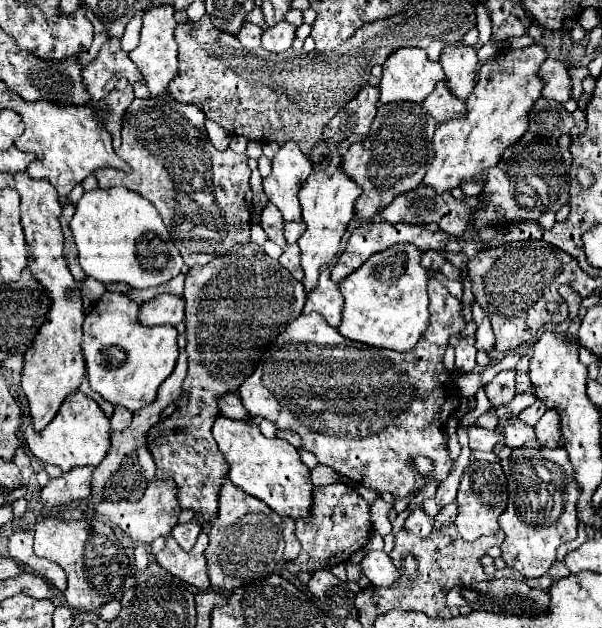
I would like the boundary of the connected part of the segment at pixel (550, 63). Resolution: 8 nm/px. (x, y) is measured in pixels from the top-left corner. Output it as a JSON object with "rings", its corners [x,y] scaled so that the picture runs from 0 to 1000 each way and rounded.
{"rings":[[[909,92],[909,99],[899,102],[895,108],[899,124],[905,127],[905,140],[902,140],[902,153],[925,159],[925,162],[942,162],[952,150],[949,140],[949,121],[945,121],[945,108],[919,92]]]}

